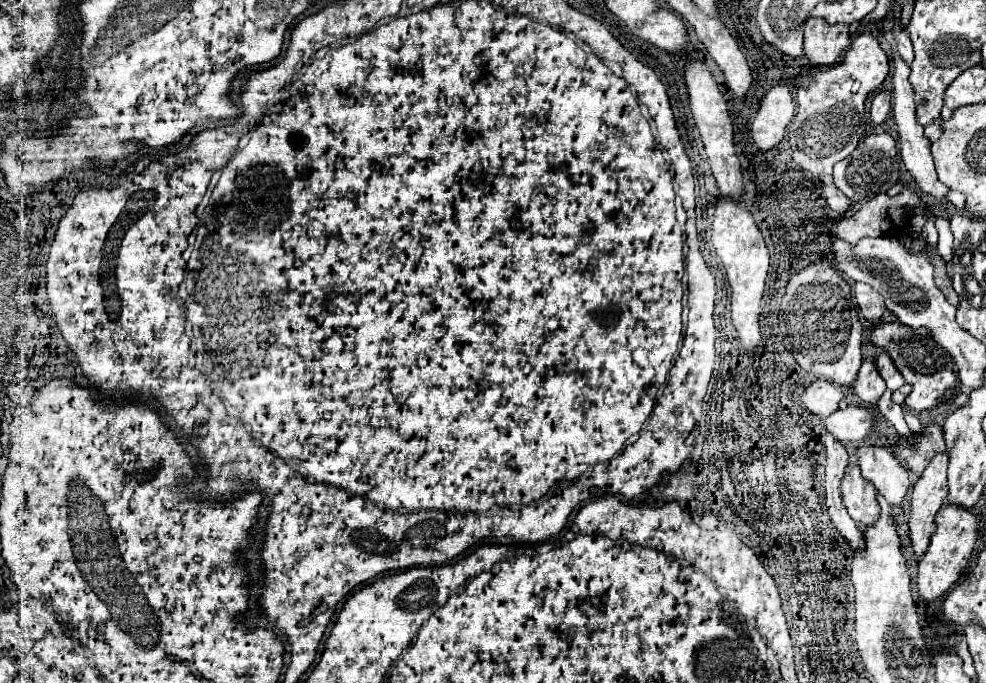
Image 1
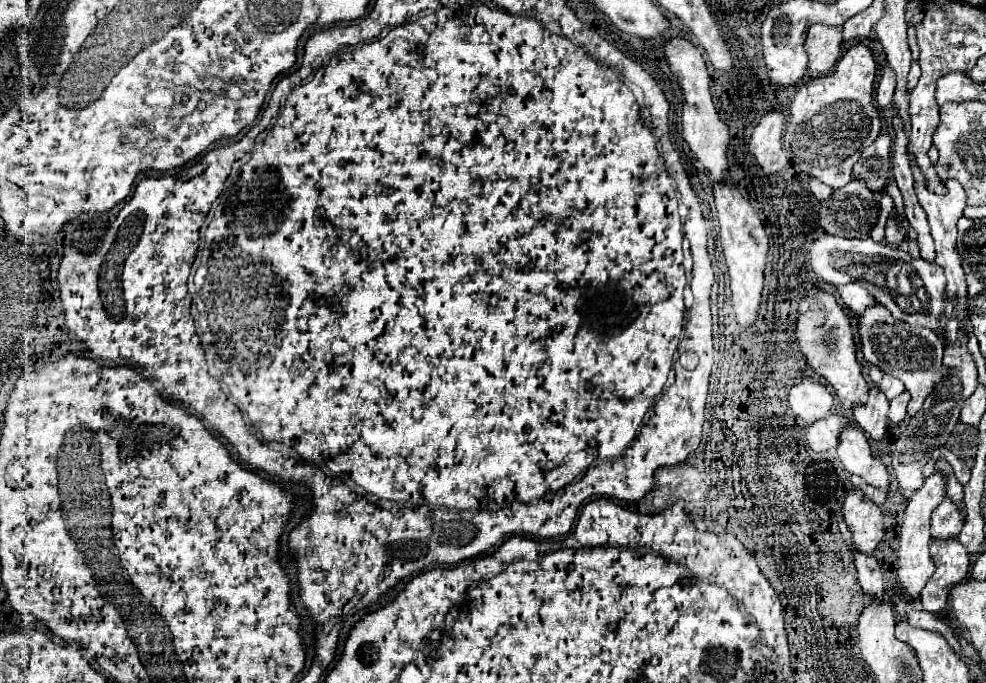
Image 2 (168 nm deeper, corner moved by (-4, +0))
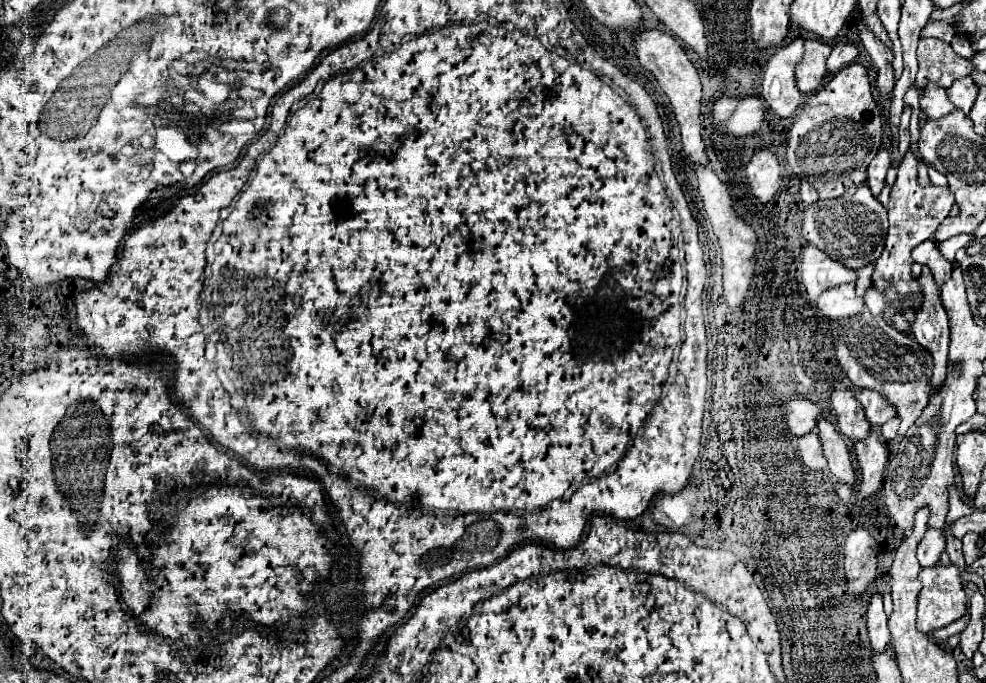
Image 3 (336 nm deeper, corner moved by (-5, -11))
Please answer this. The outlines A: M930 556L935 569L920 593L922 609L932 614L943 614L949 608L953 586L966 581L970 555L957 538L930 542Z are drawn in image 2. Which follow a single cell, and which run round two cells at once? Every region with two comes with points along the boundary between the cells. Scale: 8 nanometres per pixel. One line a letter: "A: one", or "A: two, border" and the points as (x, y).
A: one

